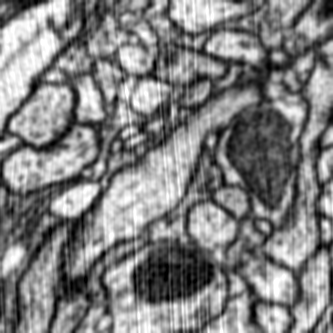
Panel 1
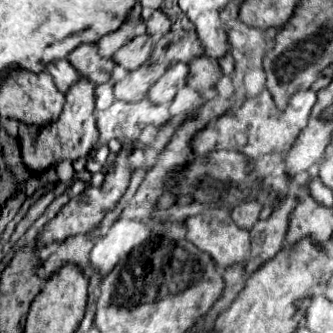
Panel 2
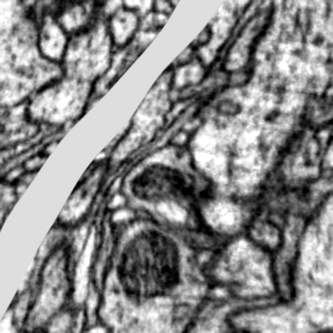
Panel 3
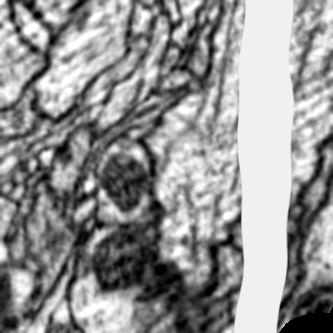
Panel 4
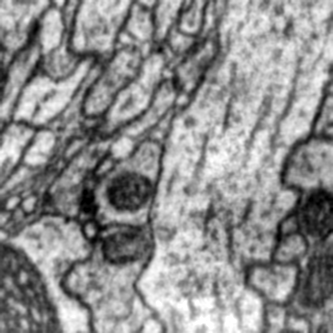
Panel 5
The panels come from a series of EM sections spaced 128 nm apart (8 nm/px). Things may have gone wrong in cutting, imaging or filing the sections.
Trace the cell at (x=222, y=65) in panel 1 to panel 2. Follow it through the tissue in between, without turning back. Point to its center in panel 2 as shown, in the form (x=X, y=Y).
(x=170, y=48)

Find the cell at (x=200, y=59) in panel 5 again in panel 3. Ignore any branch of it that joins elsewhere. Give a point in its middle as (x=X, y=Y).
(x=240, y=53)

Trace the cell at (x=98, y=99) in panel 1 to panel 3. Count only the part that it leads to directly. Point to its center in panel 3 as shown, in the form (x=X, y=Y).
(x=53, y=42)

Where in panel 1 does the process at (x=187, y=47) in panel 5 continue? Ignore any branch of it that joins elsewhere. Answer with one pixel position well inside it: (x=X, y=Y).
(x=152, y=95)

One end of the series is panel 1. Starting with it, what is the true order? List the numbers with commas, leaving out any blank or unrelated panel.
1, 2, 3, 4, 5

